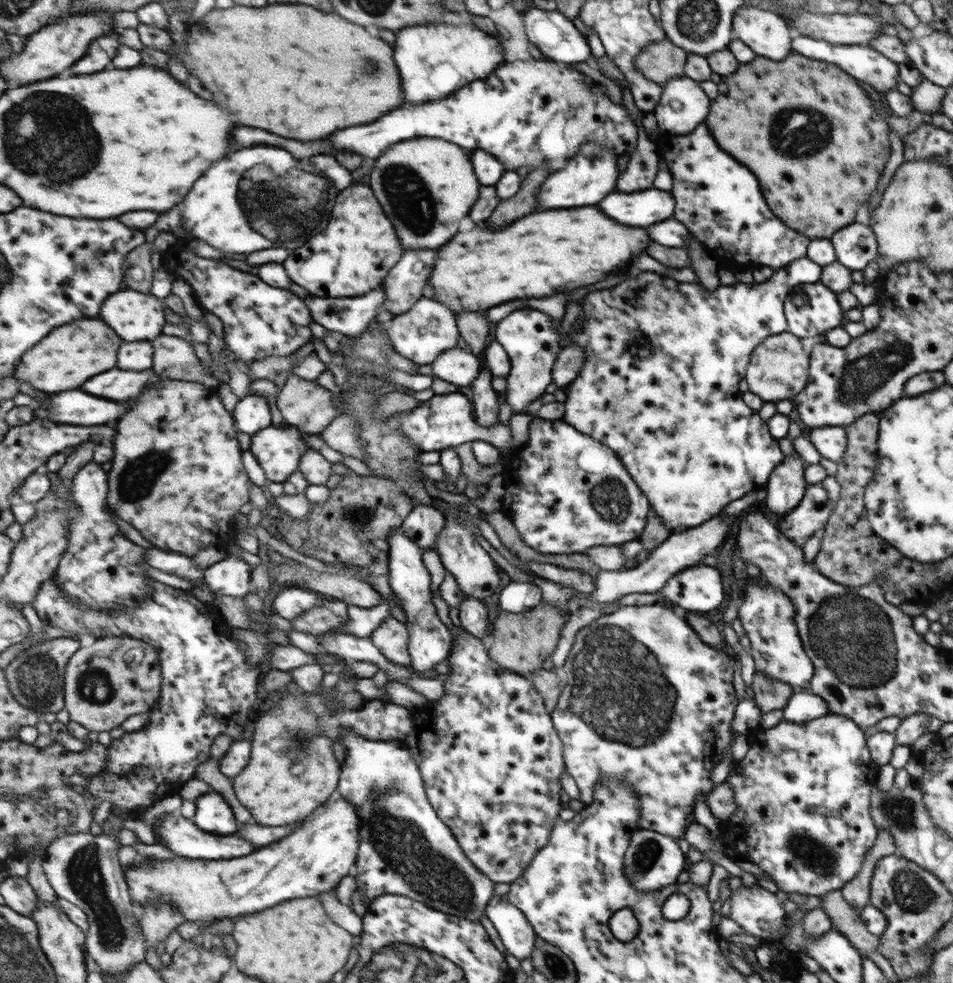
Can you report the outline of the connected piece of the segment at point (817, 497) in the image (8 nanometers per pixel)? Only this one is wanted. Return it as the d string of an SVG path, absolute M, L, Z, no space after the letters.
M819 483L806 485L806 492L798 506L791 512L779 516L777 532L785 540L801 546L809 536L821 534L834 507L833 504L829 504L827 493Z

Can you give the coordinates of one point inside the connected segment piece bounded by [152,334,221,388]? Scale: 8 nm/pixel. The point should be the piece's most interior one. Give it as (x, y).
(175, 357)

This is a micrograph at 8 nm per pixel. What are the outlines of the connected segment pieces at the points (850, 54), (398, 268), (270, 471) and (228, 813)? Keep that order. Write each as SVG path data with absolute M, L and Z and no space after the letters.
M791 36L790 48L792 52L798 53L807 59L819 60L828 64L837 65L838 68L845 69L851 76L869 84L879 94L886 90L894 90L895 82L898 79L897 65L891 60L884 58L879 52L865 45L835 45L824 40L815 40L808 36Z
M407 249L401 258L399 264L390 268L382 286L385 300L379 310L385 309L392 315L409 310L419 297L425 295L435 252L431 249Z
M287 423L271 426L252 437L250 452L264 470L267 482L284 483L291 474L299 471L303 454L311 449L303 440L307 434Z
M207 792L206 795L199 797L195 804L193 820L199 828L218 835L233 835L239 830L233 808L219 792Z

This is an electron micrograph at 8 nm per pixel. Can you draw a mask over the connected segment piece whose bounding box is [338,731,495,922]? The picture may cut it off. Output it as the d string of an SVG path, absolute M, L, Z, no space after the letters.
M343 731L338 738L338 746L343 763L338 795L350 800L360 816L360 851L354 875L358 890L362 892L362 900L359 900L362 905L367 909L377 896L395 894L416 900L443 914L479 922L479 917L485 914L495 882L467 860L450 827L443 824L431 808L422 784L421 770L406 745L393 740L374 741L357 731Z

